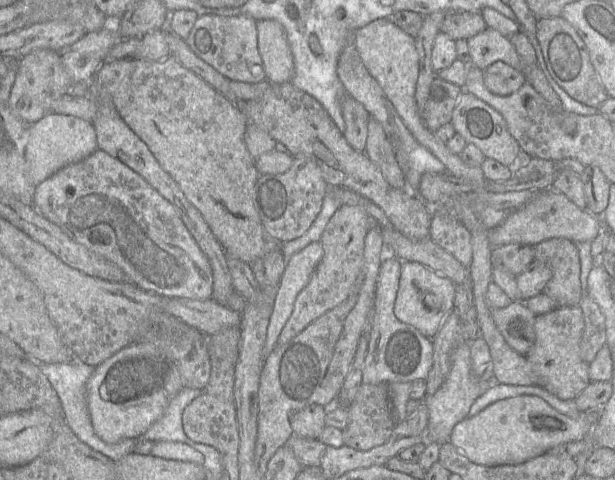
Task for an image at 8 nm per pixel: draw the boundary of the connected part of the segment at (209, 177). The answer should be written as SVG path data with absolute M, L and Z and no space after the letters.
M169 56L161 61L131 59L115 61L111 63L103 62L103 64L94 74L92 81L98 87L102 87L110 95L113 104L120 114L121 118L147 145L149 150L157 159L160 166L176 181L187 200L201 213L206 223L210 227L213 235L219 241L226 253L249 264L271 251L278 249L282 250L283 243L273 238L267 232L254 206L253 195L259 173L255 167L255 160L251 157L244 142L244 133L248 121L237 103L233 102L229 98L216 91L196 74L185 68L178 60L176 60L172 56Z

